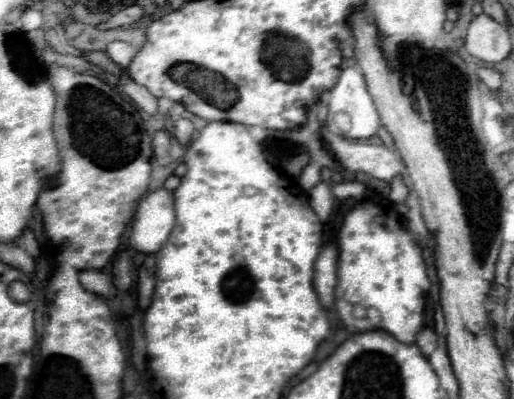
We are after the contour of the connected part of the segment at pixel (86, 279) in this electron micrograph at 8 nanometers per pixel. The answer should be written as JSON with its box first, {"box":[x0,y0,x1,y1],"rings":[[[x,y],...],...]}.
{"box":[80,269,116,297],"rings":[[[94,269],[82,271],[80,283],[82,283],[82,287],[86,287],[86,291],[94,291],[96,295],[102,295],[102,297],[114,297],[116,295],[116,287],[112,285],[110,277],[104,275],[102,271],[94,271]]]}

